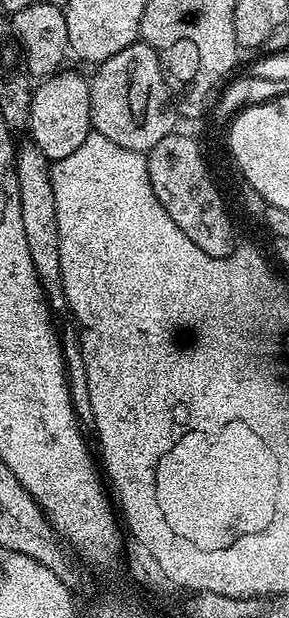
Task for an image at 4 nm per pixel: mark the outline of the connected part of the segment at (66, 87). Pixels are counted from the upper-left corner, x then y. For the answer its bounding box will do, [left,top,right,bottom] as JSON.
[28,69,93,163]

